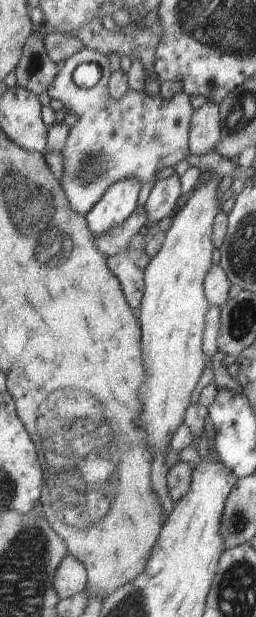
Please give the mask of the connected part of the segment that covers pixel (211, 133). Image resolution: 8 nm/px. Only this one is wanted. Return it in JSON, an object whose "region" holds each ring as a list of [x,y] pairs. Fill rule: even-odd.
{"region":[[[205,103],[192,114],[189,126],[189,144],[191,158],[213,152],[220,142],[219,105]]]}

